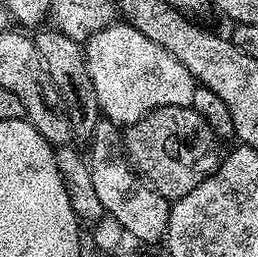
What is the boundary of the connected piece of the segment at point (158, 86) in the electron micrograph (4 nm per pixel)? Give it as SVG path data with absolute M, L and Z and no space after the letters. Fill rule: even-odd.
M127 21L111 23L106 29L94 33L83 44L83 49L91 80L94 81L96 100L99 102L101 114L109 122L131 125L140 120L144 114L142 100L148 97L149 89L150 94L157 99L155 102L161 107L191 106L196 83L190 72L173 55L168 55L166 49L156 51L154 41L131 27ZM128 59L158 59L148 63L148 79L142 81L142 87L128 87Z

